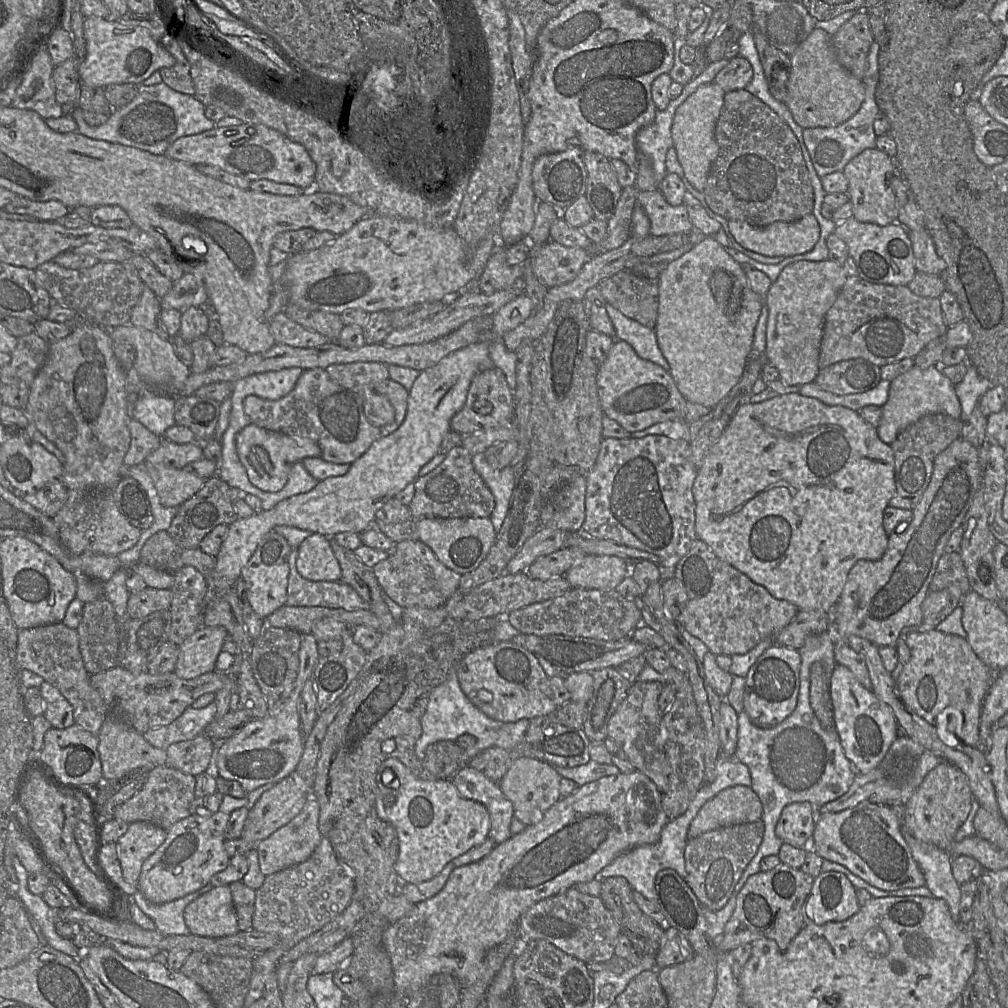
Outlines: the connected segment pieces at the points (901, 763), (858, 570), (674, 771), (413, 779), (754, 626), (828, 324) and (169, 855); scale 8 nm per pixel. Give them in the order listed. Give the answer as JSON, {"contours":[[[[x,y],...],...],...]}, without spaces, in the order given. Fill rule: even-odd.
{"contours":[[[[900,733],[877,767],[867,773],[856,772],[848,791],[836,800],[816,807],[817,815],[840,812],[855,807],[861,802],[903,809],[926,774],[942,761],[945,760],[940,759],[907,735]]],[[[961,437],[935,457],[929,484],[920,501],[912,509],[912,520],[900,532],[888,535],[888,546],[881,559],[861,559],[851,568],[831,616],[831,631],[837,640],[847,642],[849,636],[856,635],[869,640],[877,647],[896,648],[903,629],[922,622],[922,603],[929,591],[938,561],[945,553],[944,548],[952,532],[962,525],[975,493],[982,487],[982,473],[977,449]]],[[[636,681],[608,724],[608,737],[624,750],[637,771],[649,777],[661,794],[661,806],[669,820],[684,813],[704,784],[705,732],[696,702],[687,702],[683,690],[676,692],[670,709],[662,713],[658,697],[665,684]]],[[[395,758],[384,761],[380,771],[384,767],[391,768],[398,777],[394,780],[387,779],[386,787],[384,787],[381,774],[377,776],[376,811],[378,817],[390,823],[398,834],[398,857],[394,870],[403,883],[418,884],[431,880],[447,863],[471,848],[481,845],[488,838],[491,820],[487,808],[478,801],[464,798],[451,779],[422,779]]],[[[718,560],[708,593],[698,599],[689,599],[676,622],[682,630],[700,639],[715,656],[720,654],[732,656],[746,654],[766,638],[776,638],[777,634],[796,617],[798,612],[799,609],[794,604],[774,598],[765,587],[754,583],[727,562]]],[[[858,275],[848,276],[836,301],[825,315],[819,368],[851,359],[863,359],[882,367],[905,358],[914,358],[929,342],[944,337],[947,328],[939,298],[918,296],[908,286],[875,284]]],[[[218,811],[211,816],[191,814],[167,830],[164,843],[149,856],[142,866],[138,888],[154,904],[164,904],[210,883],[211,878],[227,868],[230,857],[225,848],[224,833],[230,814]]]]}

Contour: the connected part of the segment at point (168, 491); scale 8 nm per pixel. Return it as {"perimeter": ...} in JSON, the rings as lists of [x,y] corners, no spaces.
{"perimeter":[[[146,462],[142,466],[151,476],[160,502],[165,507],[179,507],[198,492],[207,480],[182,468],[170,468]]]}

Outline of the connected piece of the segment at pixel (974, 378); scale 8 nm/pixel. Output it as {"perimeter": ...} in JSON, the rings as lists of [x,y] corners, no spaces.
{"perimeter":[[[968,365],[963,379],[954,385],[961,406],[959,419],[962,422],[968,420],[974,408],[979,405],[980,398],[992,387],[992,383],[981,377],[972,365]]]}

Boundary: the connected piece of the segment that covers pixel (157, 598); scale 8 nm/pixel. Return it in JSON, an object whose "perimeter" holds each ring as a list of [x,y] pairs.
{"perimeter":[[[145,589],[129,594],[127,601],[127,616],[131,620],[141,619],[147,615],[167,610],[171,605],[170,589]]]}

